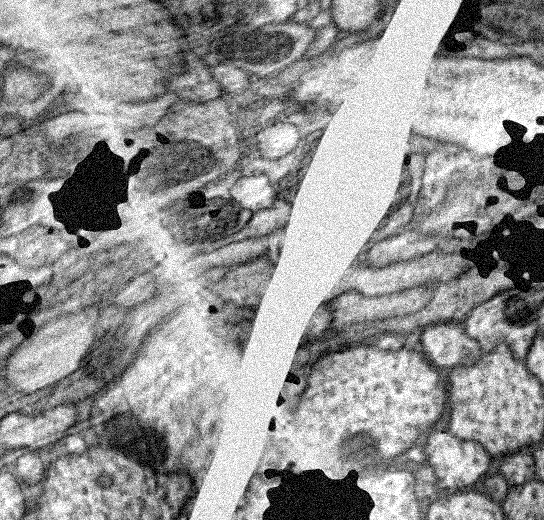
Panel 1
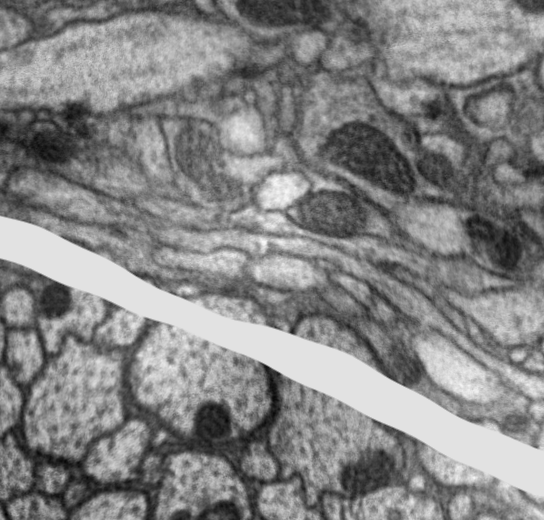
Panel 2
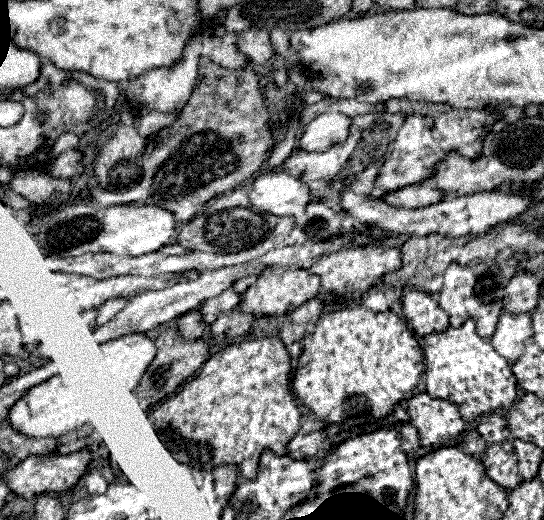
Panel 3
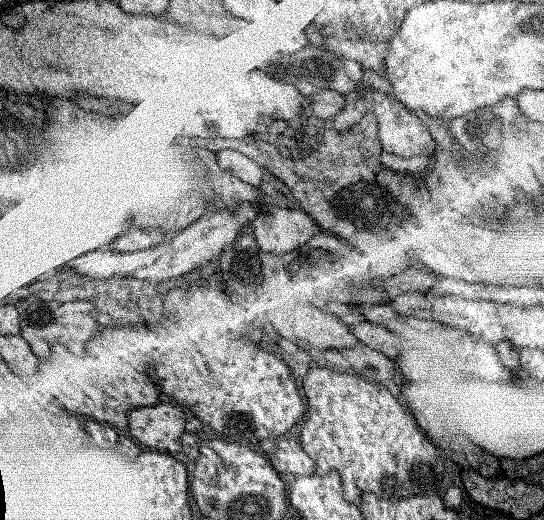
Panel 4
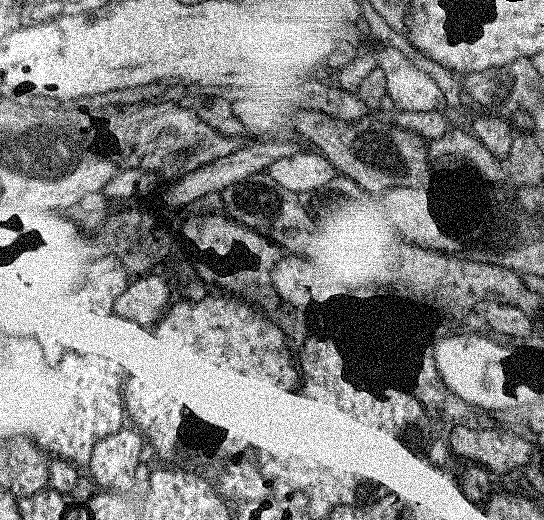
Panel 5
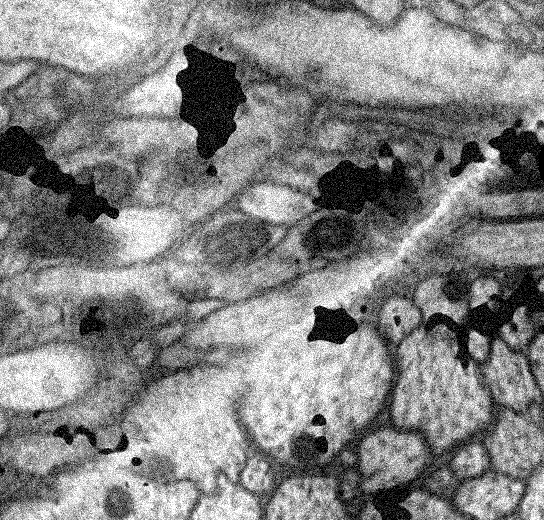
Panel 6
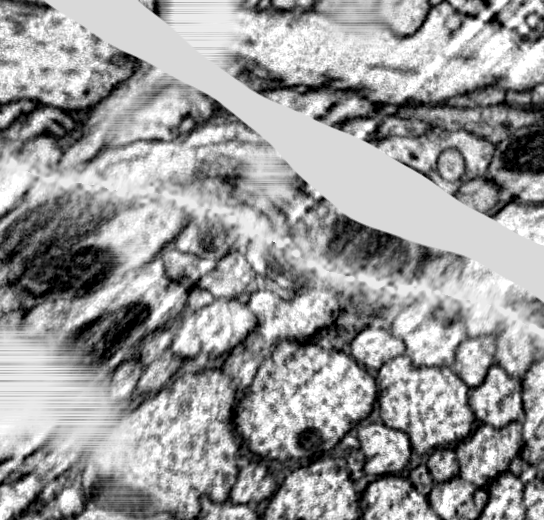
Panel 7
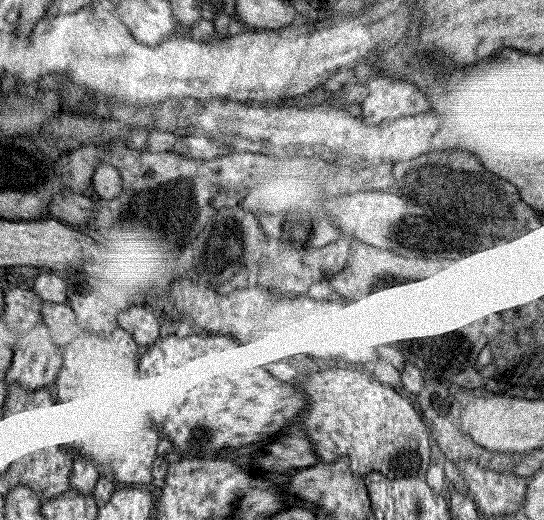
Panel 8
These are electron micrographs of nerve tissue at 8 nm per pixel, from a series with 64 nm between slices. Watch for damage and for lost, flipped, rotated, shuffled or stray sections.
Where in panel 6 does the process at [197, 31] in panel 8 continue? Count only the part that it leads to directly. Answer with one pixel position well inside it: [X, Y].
[323, 0]

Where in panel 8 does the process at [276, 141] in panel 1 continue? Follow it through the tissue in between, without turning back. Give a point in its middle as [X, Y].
[196, 148]

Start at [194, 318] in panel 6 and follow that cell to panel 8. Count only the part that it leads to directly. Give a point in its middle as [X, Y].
[322, 291]

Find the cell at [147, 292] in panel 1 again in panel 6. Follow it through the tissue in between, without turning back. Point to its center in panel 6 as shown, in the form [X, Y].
[142, 353]

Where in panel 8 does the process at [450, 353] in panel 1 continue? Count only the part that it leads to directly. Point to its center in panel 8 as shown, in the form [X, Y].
[144, 328]

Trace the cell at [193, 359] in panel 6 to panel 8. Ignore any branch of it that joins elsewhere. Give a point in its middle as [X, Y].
[388, 375]

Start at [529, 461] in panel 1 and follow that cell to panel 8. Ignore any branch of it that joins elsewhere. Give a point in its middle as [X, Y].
[84, 477]

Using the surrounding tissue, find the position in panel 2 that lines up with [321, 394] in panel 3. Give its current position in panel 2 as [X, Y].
[249, 410]

